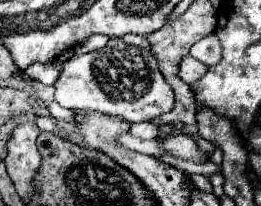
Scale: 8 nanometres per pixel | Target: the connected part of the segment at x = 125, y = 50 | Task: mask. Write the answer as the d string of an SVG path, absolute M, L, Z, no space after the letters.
M125 34L111 38L103 48L81 56L71 56L55 82L55 102L71 110L93 110L121 116L127 122L147 122L173 108L173 90L161 76L157 58L145 36Z

